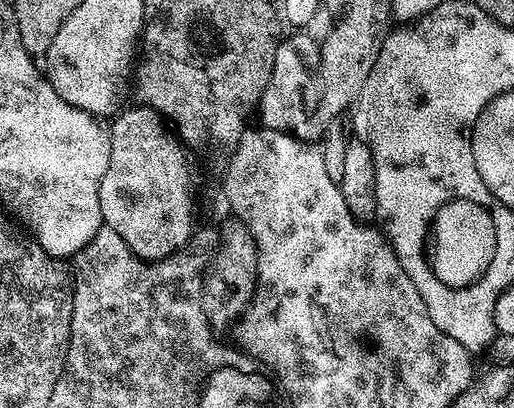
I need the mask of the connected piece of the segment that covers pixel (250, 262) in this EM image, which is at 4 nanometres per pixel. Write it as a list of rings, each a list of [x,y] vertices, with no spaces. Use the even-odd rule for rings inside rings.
[[[230,221],[219,230],[215,261],[203,279],[203,307],[211,322],[211,329],[216,332],[229,329],[231,322],[239,322],[247,314],[257,284],[257,244],[244,222]]]

